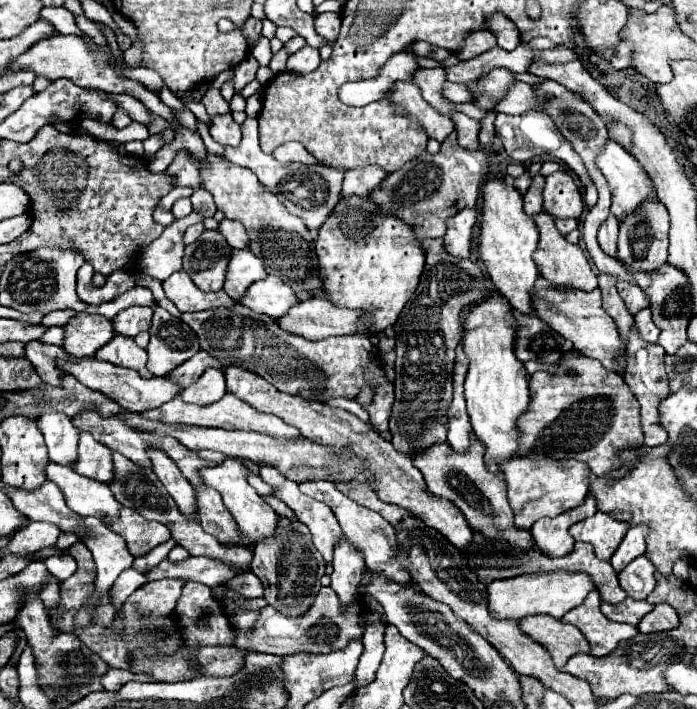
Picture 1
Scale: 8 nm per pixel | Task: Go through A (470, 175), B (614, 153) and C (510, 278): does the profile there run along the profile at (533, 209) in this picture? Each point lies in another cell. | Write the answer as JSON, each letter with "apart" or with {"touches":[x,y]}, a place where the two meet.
{"A":"apart","B":"apart","C":{"touches":[524,209]}}

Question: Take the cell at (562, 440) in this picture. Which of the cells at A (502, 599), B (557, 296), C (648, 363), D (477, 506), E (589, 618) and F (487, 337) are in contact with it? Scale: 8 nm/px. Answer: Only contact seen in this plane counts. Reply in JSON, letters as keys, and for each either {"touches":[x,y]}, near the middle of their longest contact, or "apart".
{"A":"apart","B":{"touches":[595,359]},"C":{"touches":[637,405]},"D":"apart","E":"apart","F":{"touches":[522,414]}}

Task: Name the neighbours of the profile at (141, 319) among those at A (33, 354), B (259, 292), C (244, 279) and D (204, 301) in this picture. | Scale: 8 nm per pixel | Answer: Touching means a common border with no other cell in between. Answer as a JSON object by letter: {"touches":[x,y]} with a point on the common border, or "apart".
{"A":"apart","B":"apart","C":"apart","D":"apart"}

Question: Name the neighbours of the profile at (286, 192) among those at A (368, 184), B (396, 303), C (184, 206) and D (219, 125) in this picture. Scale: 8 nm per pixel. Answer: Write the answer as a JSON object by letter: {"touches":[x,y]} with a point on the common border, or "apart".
{"A":{"touches":[342,184]},"B":{"touches":[329,213]},"C":"apart","D":{"touches":[240,140]}}

